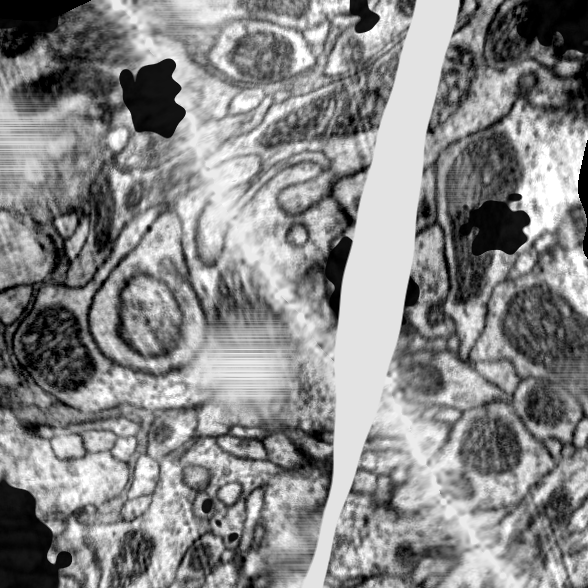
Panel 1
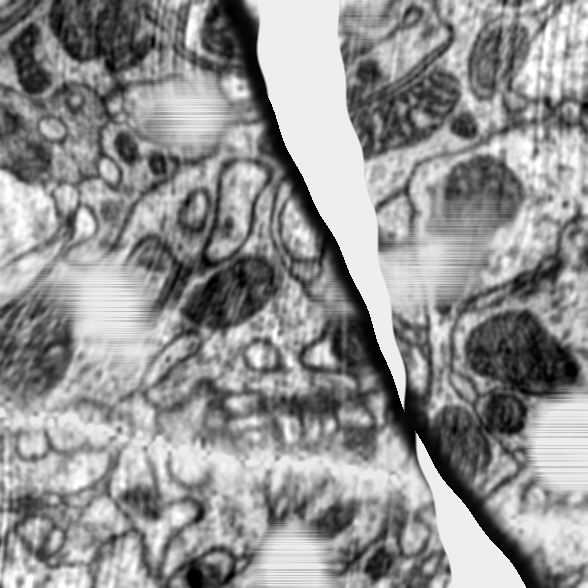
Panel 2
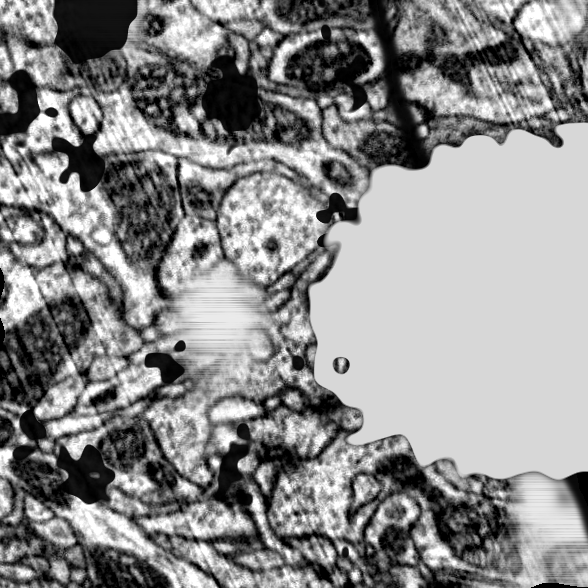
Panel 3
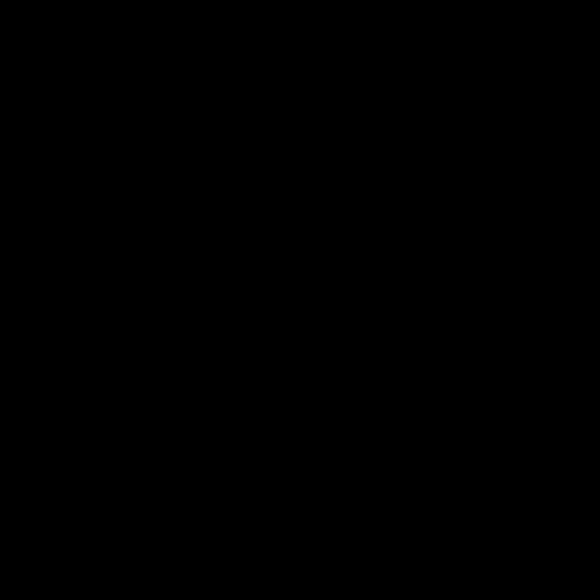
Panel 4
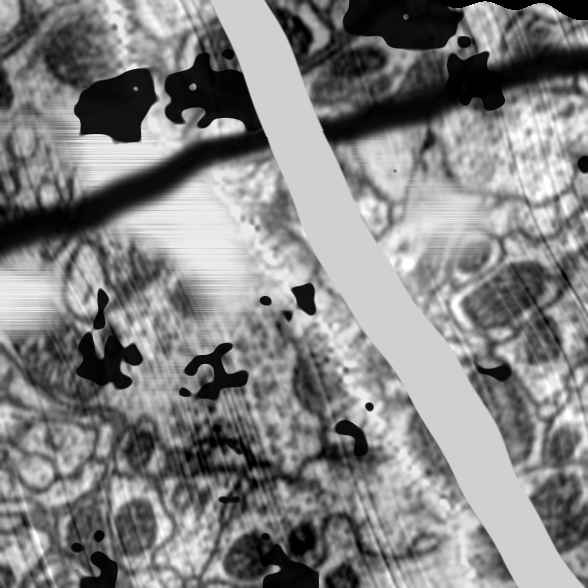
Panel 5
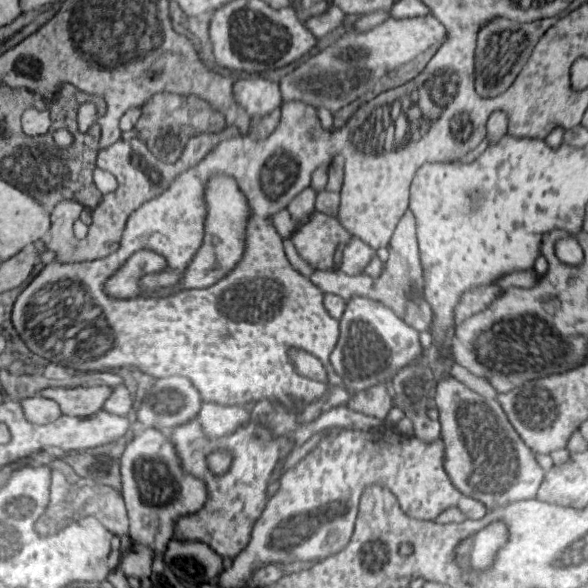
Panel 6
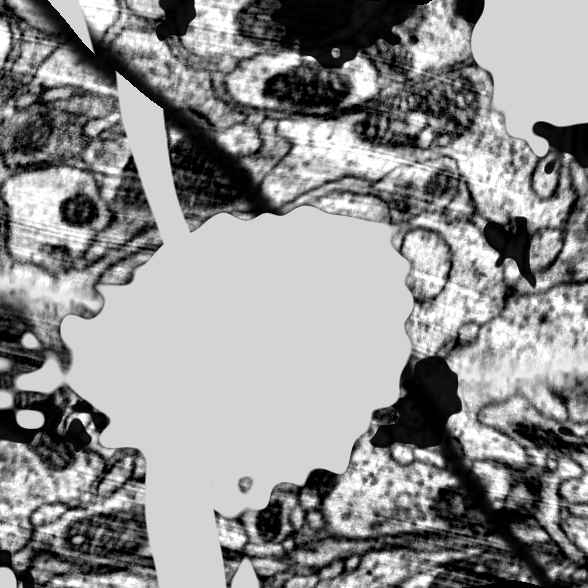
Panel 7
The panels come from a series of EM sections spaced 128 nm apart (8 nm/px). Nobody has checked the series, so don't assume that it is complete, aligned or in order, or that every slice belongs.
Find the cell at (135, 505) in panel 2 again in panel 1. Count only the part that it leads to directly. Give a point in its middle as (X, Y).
(146, 481)

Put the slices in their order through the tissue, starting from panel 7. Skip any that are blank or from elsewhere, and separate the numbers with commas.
7, 3, 1, 2, 6, 5

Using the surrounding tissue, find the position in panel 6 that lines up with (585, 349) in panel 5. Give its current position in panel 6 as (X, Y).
(576, 410)

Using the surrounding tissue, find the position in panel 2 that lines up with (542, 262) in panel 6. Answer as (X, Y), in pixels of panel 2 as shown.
(556, 262)

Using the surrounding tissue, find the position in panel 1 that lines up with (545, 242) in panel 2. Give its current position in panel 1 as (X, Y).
(547, 218)

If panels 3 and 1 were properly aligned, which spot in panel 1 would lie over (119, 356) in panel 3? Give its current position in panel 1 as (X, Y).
(494, 362)

